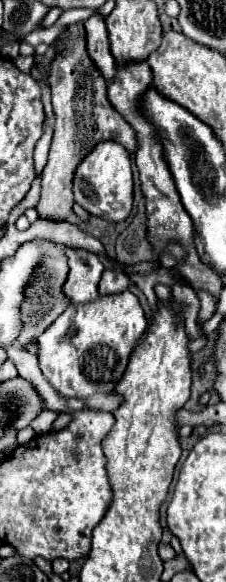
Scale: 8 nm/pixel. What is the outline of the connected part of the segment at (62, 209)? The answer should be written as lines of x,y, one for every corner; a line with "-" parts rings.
71,25
57,39
59,55
49,69
51,99
55,107
55,137
51,141
49,159
41,175
41,197
37,203
37,213
41,219
51,221
69,221
73,215
73,175
77,165
93,151
99,141
111,139
123,145
127,151
135,151
137,139
131,125
113,109
107,99
107,85
93,61
87,55
85,47
85,29
83,25

